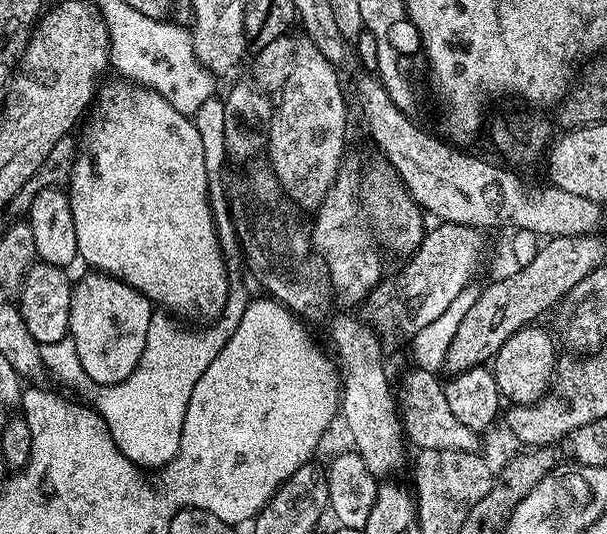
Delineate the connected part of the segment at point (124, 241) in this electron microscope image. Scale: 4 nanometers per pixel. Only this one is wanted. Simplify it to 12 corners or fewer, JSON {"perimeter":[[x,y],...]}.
{"perimeter":[[105,84],[68,194],[81,262],[175,316],[230,292],[204,148]]}

